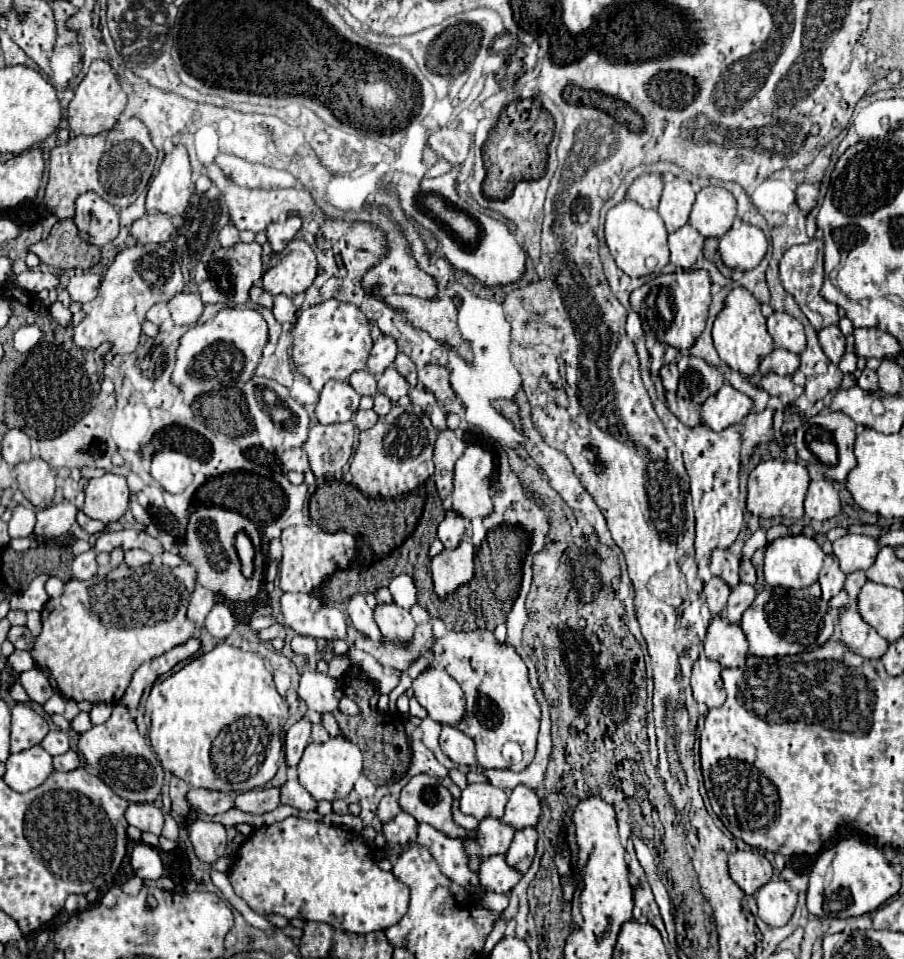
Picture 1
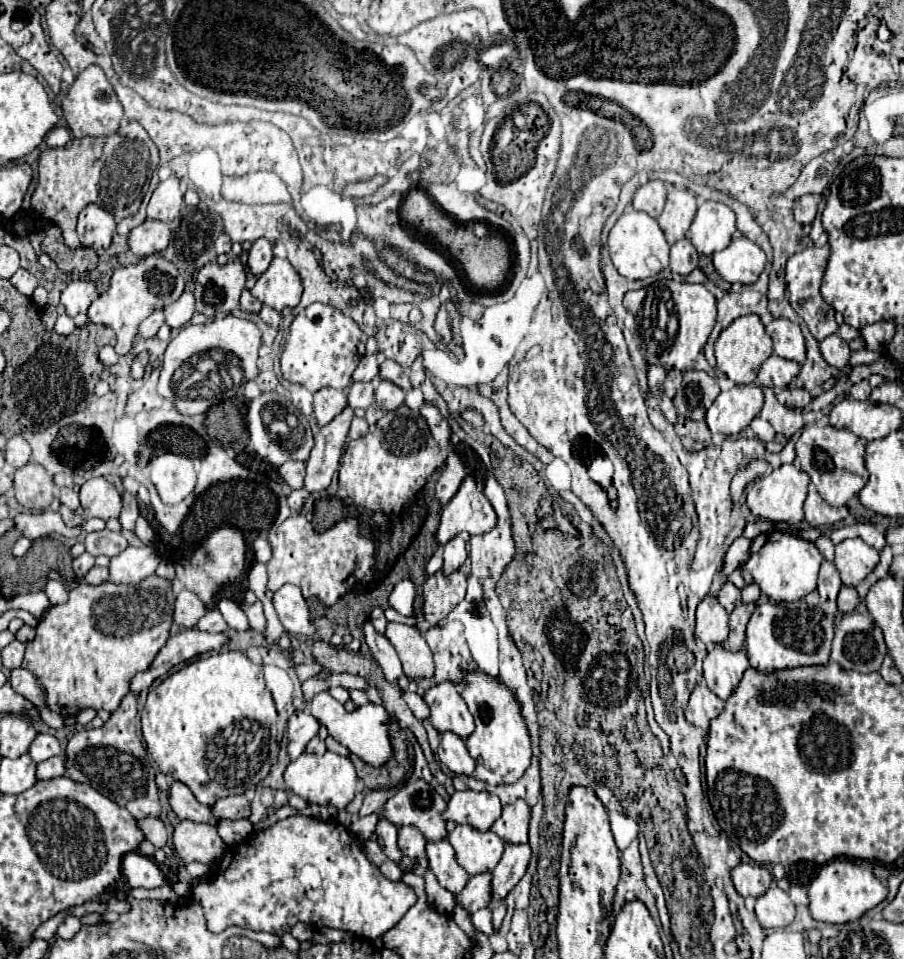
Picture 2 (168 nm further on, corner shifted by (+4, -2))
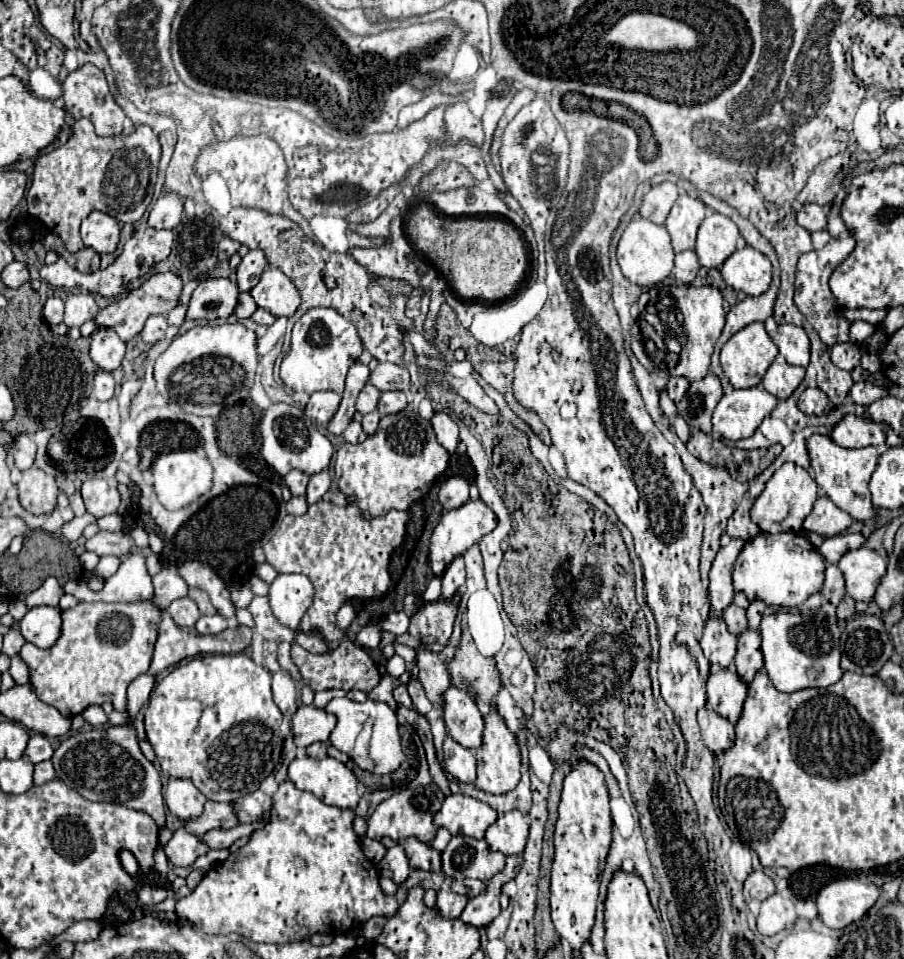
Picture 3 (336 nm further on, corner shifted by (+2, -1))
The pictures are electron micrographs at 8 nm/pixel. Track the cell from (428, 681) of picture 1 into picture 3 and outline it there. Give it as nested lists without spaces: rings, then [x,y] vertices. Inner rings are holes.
[[[451,686],[445,692],[443,720],[445,720],[447,732],[461,746],[475,750],[483,744],[483,728],[485,728],[483,716],[475,700],[471,700],[469,694],[459,690],[457,686]]]

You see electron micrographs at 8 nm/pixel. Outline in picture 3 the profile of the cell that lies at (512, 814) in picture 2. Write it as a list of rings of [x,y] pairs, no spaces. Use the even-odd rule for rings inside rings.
[[[507,812],[487,828],[485,840],[491,850],[503,852],[505,856],[521,854],[527,844],[529,824],[521,812]]]

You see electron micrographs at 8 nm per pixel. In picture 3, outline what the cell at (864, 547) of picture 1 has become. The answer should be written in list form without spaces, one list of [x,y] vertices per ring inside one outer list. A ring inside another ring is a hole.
[[[857,548],[847,552],[837,566],[845,576],[847,594],[853,600],[871,602],[881,578],[885,576],[885,560],[875,550]]]

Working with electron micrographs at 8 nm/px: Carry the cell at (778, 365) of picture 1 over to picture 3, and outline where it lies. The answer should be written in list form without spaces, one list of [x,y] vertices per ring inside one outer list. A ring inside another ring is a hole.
[[[775,360],[763,378],[763,386],[767,392],[777,396],[779,400],[785,400],[797,390],[803,378],[805,378],[805,368]]]

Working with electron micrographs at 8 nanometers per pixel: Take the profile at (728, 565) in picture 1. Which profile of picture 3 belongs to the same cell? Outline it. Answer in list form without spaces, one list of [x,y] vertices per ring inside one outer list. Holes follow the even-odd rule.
[[[731,604],[731,608],[727,608],[727,612],[725,612],[725,624],[727,624],[727,628],[729,628],[729,632],[731,634],[735,634],[735,636],[739,636],[739,634],[743,634],[745,630],[747,630],[747,618],[745,618],[745,610],[741,610],[741,608],[737,608],[735,604]]]

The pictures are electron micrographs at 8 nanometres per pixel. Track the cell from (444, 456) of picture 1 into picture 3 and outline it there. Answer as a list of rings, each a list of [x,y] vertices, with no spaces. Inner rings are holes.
[[[449,478],[439,490],[439,502],[445,510],[455,510],[469,500],[469,484],[465,478]]]

